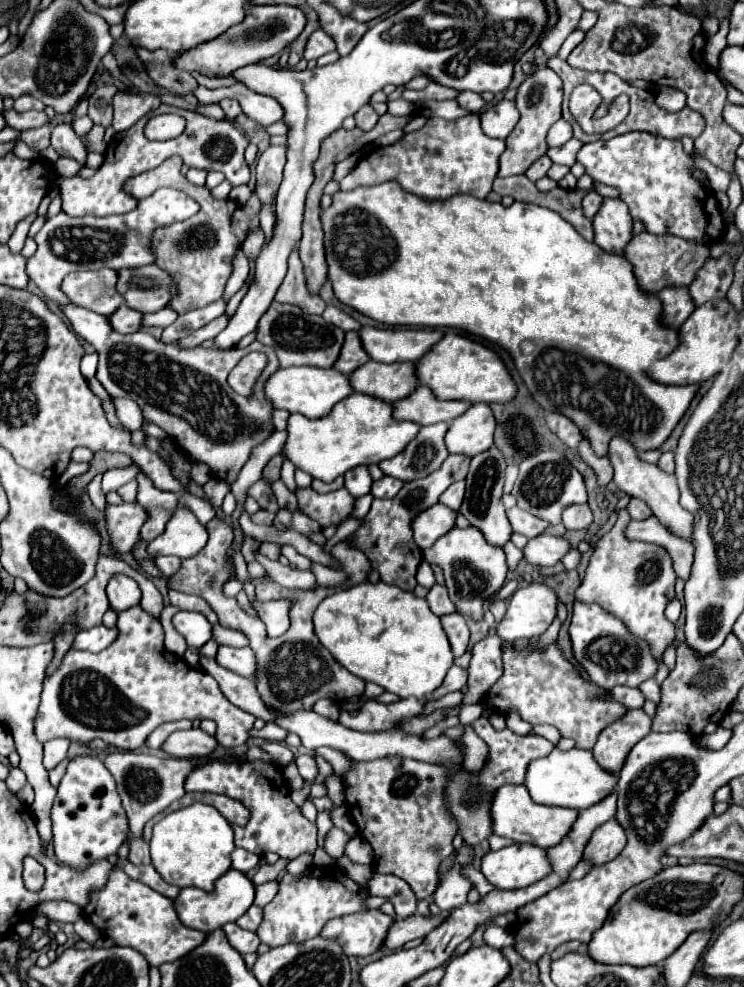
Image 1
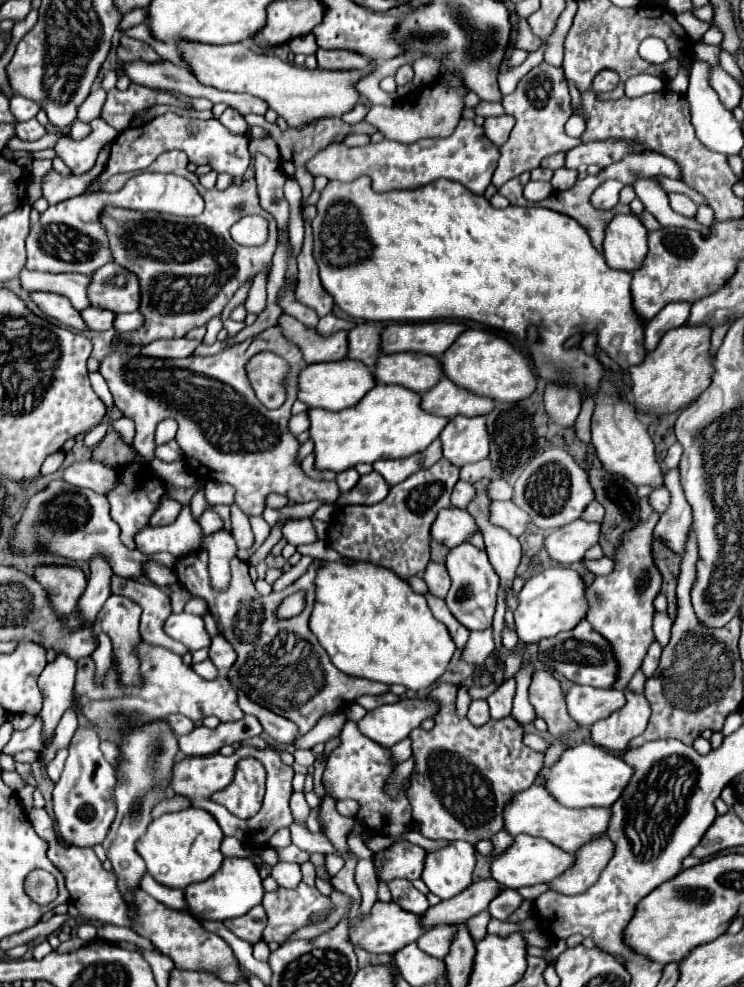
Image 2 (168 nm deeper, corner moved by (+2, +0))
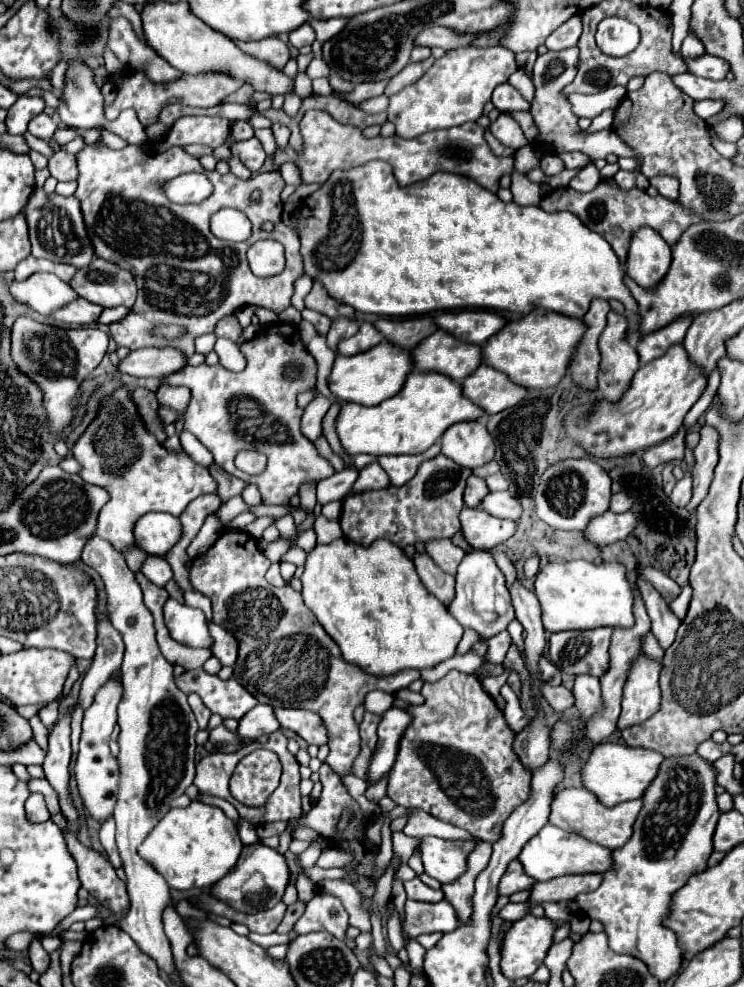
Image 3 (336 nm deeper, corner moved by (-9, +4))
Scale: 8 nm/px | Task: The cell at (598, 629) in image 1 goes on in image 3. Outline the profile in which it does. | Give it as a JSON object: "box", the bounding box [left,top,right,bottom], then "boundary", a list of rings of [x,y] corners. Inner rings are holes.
{"box":[549,627,611,677],"boundary":[[[611,627],[561,631],[549,639],[549,657],[563,673],[601,677],[609,669]]]}

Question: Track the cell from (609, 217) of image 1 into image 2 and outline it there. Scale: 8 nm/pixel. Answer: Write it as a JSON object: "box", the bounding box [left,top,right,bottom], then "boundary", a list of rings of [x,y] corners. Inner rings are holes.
{"box":[604,215,648,273],"boundary":[[[616,215],[606,229],[604,257],[612,269],[632,273],[648,253],[648,229],[638,217]]]}

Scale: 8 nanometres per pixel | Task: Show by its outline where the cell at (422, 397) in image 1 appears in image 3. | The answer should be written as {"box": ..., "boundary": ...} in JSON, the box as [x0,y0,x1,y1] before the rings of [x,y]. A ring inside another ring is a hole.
{"box":[461,365,527,415],"boundary":[[[479,365],[479,369],[461,383],[461,393],[479,405],[487,415],[493,415],[517,405],[521,397],[525,397],[527,389],[511,385],[503,373]]]}

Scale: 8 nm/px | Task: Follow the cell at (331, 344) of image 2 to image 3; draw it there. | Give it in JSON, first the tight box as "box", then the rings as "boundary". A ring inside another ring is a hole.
{"box":[337,323,381,355],"boundary":[[[361,323],[359,331],[349,337],[349,339],[343,339],[339,345],[337,345],[337,353],[339,355],[357,355],[357,353],[363,353],[367,349],[371,349],[373,345],[381,343],[381,333],[377,333],[377,329],[373,327],[373,323]]]}

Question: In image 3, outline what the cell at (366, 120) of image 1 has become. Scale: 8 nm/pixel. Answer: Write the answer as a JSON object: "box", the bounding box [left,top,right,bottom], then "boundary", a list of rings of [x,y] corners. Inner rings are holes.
{"box":[387,45,515,139],"boundary":[[[501,45],[487,49],[451,49],[441,59],[437,59],[417,83],[391,97],[391,103],[387,107],[389,121],[397,127],[397,135],[403,139],[415,139],[429,131],[477,121],[483,115],[483,105],[491,99],[493,89],[505,83],[515,69],[515,53]]]}

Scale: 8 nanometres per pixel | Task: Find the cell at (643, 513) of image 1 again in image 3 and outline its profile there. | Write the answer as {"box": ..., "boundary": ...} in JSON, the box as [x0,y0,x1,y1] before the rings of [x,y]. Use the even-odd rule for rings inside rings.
{"box":[671,475,691,507],"boundary":[[[685,475],[683,479],[677,481],[677,485],[671,493],[671,503],[677,507],[685,507],[689,503],[689,497],[691,497],[691,477]]]}

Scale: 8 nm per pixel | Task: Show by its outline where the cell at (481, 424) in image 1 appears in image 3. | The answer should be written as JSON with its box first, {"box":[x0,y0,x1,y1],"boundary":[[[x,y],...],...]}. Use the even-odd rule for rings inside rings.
{"box":[443,421,495,469],"boundary":[[[461,421],[451,425],[443,433],[443,455],[453,459],[455,463],[475,469],[489,463],[495,455],[493,437],[489,435],[485,421]]]}

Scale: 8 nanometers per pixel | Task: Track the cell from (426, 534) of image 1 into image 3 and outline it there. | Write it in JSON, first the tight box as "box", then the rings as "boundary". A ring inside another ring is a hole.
{"box":[459,507,515,549],"boundary":[[[465,507],[459,515],[459,521],[465,541],[471,547],[479,547],[479,549],[493,549],[505,543],[515,533],[513,521],[501,521],[485,513],[483,509]]]}

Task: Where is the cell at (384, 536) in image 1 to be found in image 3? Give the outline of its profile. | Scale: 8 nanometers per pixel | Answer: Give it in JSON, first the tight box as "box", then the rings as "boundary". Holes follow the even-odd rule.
{"box":[341,455,471,549],"boundary":[[[445,455],[423,461],[415,477],[401,487],[389,486],[381,491],[365,491],[347,495],[341,509],[341,529],[349,541],[369,545],[375,539],[387,539],[399,549],[415,545],[417,541],[429,543],[433,539],[449,539],[459,531],[457,515],[463,509],[463,489],[471,469],[457,465]]]}

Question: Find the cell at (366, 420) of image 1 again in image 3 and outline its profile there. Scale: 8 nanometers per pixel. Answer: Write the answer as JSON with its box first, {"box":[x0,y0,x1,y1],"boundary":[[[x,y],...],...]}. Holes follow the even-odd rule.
{"box":[335,371,483,457],"boundary":[[[413,371],[407,375],[401,391],[385,399],[381,405],[363,407],[357,403],[341,405],[341,411],[335,421],[335,431],[341,441],[341,447],[351,457],[359,453],[369,455],[417,455],[429,449],[447,427],[459,421],[475,421],[481,419],[483,411],[473,405],[469,399],[461,395],[461,385],[453,383],[453,379],[439,373],[419,373]]]}

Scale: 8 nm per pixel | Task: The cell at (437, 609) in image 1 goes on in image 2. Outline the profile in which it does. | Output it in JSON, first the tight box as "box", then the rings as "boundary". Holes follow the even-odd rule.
{"box":[424,561,450,597],"boundary":[[[430,561],[426,571],[424,571],[424,581],[430,589],[432,595],[436,597],[446,597],[448,589],[450,589],[450,577],[446,573],[446,567],[442,563],[436,563],[436,561]]]}

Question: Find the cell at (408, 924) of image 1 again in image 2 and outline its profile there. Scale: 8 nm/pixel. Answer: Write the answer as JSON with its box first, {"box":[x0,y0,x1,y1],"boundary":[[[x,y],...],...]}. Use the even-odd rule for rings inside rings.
{"box":[424,877,504,927],"boundary":[[[492,877],[480,879],[470,885],[470,889],[464,889],[458,893],[458,897],[452,897],[450,901],[440,901],[438,905],[430,907],[424,913],[424,925],[436,927],[440,923],[444,925],[458,925],[466,923],[472,915],[488,909],[490,901],[504,889],[504,885],[498,885]]]}

